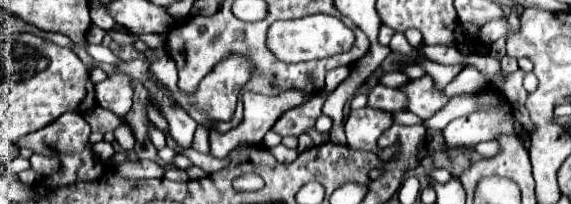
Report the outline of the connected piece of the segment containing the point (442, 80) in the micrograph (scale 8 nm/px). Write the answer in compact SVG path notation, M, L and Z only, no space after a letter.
M422 61L422 67L436 79L438 87L442 87L442 89L444 89L466 65L468 65L468 63L460 63L458 69L456 69L456 65L438 65L438 63L432 63L432 61Z

